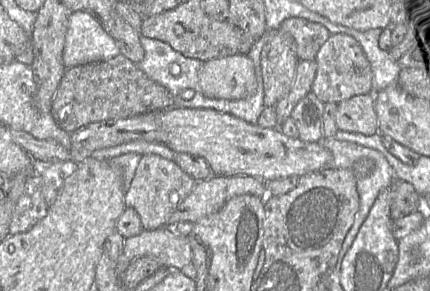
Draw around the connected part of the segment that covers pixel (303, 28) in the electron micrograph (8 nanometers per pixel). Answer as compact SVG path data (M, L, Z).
M300 17L285 19L278 30L289 33L294 38L299 60L315 59L320 47L331 35L327 27L321 23Z

